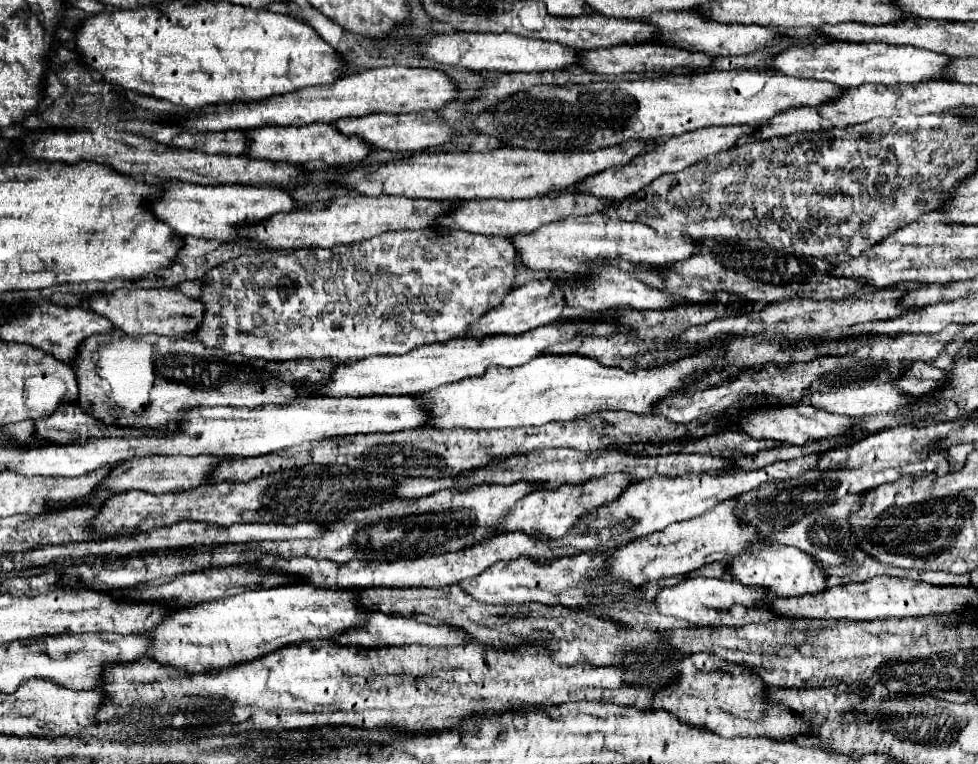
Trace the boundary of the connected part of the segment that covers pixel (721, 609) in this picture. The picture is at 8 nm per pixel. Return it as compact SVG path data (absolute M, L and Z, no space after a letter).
M688 577L686 581L682 581L676 587L666 587L660 589L658 597L654 601L658 601L656 609L662 615L674 615L678 619L690 621L698 627L720 627L720 625L748 625L748 623L772 623L772 621L796 621L784 615L778 615L772 607L770 601L776 599L776 595L770 589L748 589L746 585L740 585L738 581L730 581L730 579L704 579L704 577Z

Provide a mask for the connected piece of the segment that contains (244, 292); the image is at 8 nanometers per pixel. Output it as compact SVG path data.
M424 229L424 231L406 231L406 233L382 233L370 241L352 243L352 245L336 245L330 249L296 249L296 251L260 251L240 255L230 259L212 271L206 273L204 279L204 295L202 303L206 307L204 321L196 333L196 337L208 347L220 347L226 353L240 353L246 357L262 357L266 361L290 361L290 359L332 359L332 361L360 361L372 355L402 355L420 345L448 341L452 337L464 337L468 329L488 313L500 305L502 297L512 291L516 279L518 255L510 239L506 237L480 237L460 229Z

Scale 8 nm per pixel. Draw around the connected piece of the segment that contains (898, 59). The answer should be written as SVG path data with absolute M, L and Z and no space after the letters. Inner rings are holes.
M834 41L828 45L806 45L806 47L790 47L780 53L772 61L772 69L794 75L802 79L820 79L836 83L844 89L860 87L866 83L874 85L918 85L922 81L942 79L948 71L948 65L954 57L944 53L916 49L912 45L888 45L888 43L850 43L850 41Z

